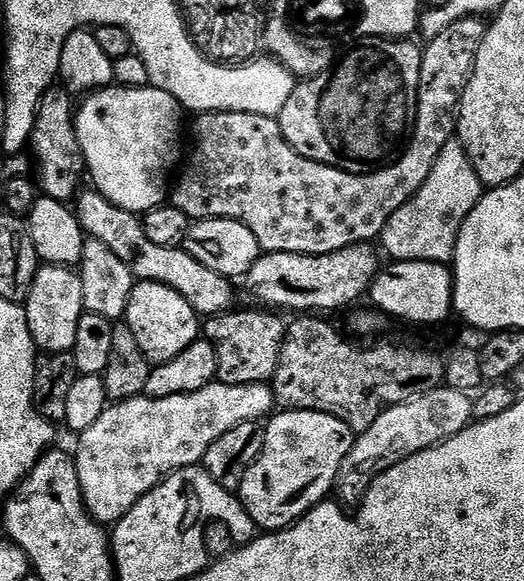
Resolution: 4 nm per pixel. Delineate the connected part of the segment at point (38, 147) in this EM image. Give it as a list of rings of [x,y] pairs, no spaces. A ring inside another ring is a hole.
[[[53,88],[45,92],[36,113],[36,127],[30,143],[30,158],[32,162],[36,161],[34,178],[39,193],[45,198],[67,203],[71,203],[80,194],[80,181],[86,178],[84,157],[76,135],[76,110],[72,101],[73,95],[67,89]]]

